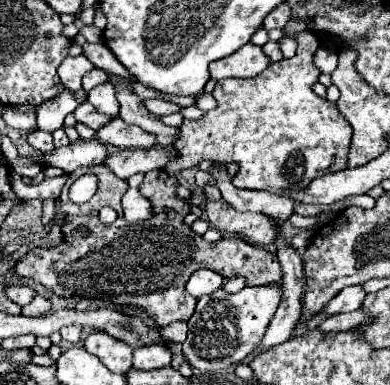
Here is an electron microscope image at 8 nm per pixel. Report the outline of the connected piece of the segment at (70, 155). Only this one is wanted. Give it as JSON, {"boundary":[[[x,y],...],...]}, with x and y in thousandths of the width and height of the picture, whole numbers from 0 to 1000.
{"boundary":[[[195,366],[113,403],[113,429],[154,434],[169,449],[185,449],[195,439],[262,429],[267,408],[277,408],[277,377],[256,366]]]}

